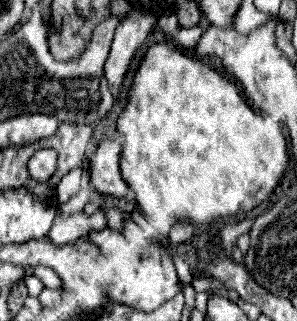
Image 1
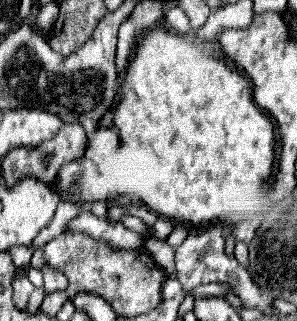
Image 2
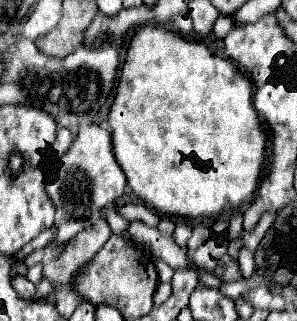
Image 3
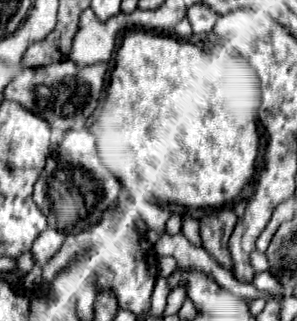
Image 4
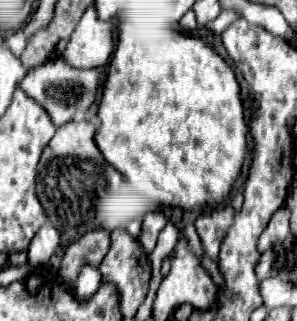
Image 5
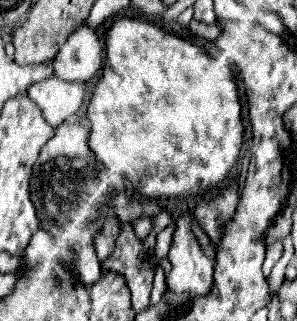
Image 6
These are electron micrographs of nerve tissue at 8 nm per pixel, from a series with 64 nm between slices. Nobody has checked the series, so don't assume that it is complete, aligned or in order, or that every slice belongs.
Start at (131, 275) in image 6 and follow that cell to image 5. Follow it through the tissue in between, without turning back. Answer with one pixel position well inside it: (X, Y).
(126, 266)

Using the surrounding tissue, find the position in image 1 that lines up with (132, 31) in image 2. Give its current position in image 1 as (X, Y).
(127, 35)

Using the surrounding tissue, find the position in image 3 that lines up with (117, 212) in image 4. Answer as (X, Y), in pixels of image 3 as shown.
(120, 205)

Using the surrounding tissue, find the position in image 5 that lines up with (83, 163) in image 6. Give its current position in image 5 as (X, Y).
(85, 159)

